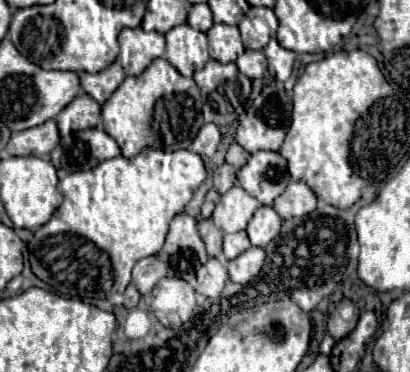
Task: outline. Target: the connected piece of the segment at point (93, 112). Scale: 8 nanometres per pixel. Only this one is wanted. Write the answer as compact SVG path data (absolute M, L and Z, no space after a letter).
M86 93L78 95L56 117L62 141L68 141L68 135L78 133L86 127L96 127L98 121L100 121L100 105L94 99L90 99Z

